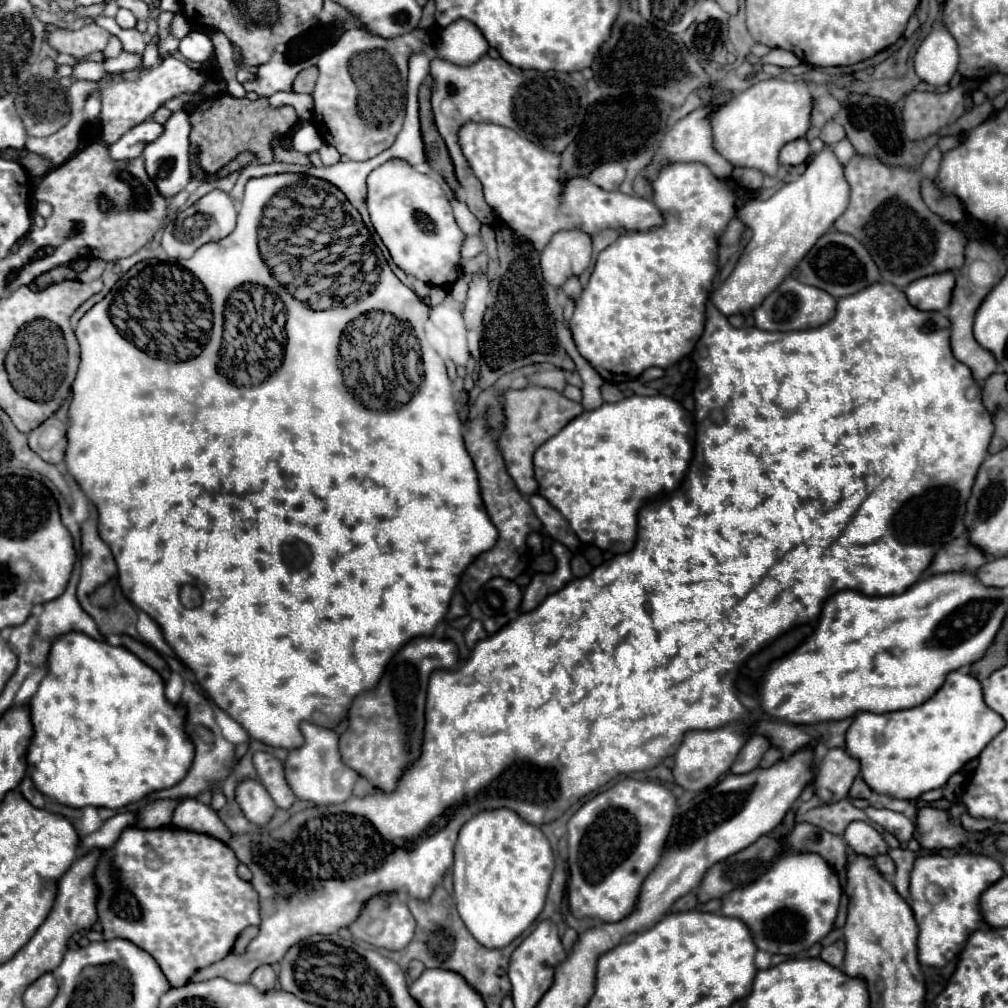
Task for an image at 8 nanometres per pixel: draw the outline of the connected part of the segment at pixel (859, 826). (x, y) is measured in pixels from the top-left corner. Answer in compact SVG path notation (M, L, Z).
M851 822L845 830L845 840L857 854L865 854L871 858L877 854L887 854L889 850L881 834L867 822Z

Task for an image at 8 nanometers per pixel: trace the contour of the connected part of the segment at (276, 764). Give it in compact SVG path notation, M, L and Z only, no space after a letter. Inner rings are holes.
M257 752L253 756L253 764L259 774L259 782L265 786L265 790L271 794L277 808L289 810L295 802L295 794L287 786L283 778L283 762L279 762L275 756L267 752Z

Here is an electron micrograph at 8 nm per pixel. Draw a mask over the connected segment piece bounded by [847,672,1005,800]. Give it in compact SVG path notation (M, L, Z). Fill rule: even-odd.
M951 672L945 684L937 690L933 698L923 702L921 706L909 710L897 710L887 714L859 712L847 730L847 752L861 762L861 776L871 786L871 790L879 794L887 794L901 800L917 800L923 792L945 786L945 782L959 772L969 760L977 758L981 750L1005 728L1005 720L993 712L983 700L983 688L977 678L971 674ZM881 734L883 742L877 742L875 736Z

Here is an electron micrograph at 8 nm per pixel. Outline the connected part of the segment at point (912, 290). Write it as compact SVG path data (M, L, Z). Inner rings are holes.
M951 270L943 274L931 274L919 278L905 288L909 302L919 310L939 310L945 312L951 304L951 294L955 288L955 274Z

